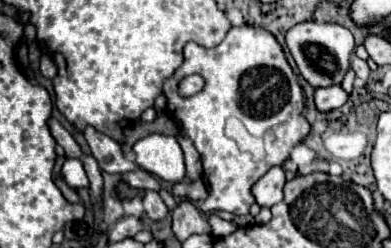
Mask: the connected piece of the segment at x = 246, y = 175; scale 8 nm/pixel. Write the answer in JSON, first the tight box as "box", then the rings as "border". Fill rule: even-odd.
{"box":[163,24,309,216],"border":[[[249,24],[233,26],[219,46],[207,50],[195,42],[189,42],[183,50],[183,56],[185,56],[183,64],[165,82],[163,94],[167,96],[167,108],[165,108],[167,114],[177,120],[183,134],[187,134],[193,140],[197,152],[201,154],[203,178],[209,184],[209,196],[207,200],[201,202],[201,212],[209,214],[209,212],[225,210],[235,216],[249,214],[249,208],[255,202],[251,192],[253,184],[269,168],[283,164],[289,158],[291,150],[299,142],[303,142],[305,136],[309,134],[309,122],[303,116],[305,110],[303,90],[299,86],[293,86],[285,78],[283,48],[275,40],[275,36],[265,28],[257,28]],[[191,74],[199,74],[205,80],[205,88],[193,96],[183,98],[179,94],[179,82]]]}

